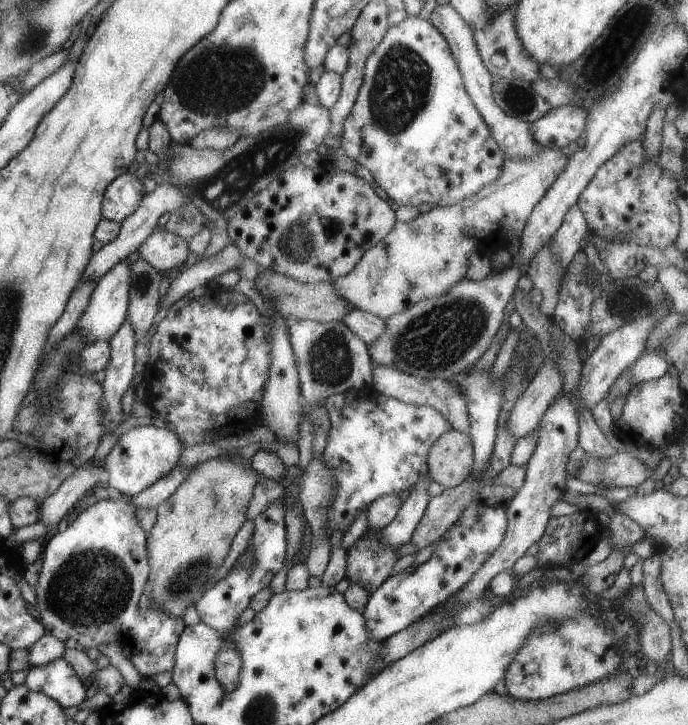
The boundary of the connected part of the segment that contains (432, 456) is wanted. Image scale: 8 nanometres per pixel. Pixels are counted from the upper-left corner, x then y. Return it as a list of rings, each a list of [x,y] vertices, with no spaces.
[[[446,430],[428,448],[428,476],[446,489],[456,487],[472,472],[473,449],[465,433]]]

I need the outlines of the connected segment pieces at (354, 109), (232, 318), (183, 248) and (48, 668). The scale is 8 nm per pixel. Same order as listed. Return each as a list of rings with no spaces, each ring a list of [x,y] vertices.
[[[407,15],[395,26],[388,27],[383,38],[367,56],[364,62],[362,81],[356,92],[355,100],[342,122],[339,150],[347,155],[347,158],[355,160],[357,164],[369,170],[374,181],[383,188],[381,193],[389,202],[397,207],[403,205],[419,206],[419,204],[431,204],[432,207],[446,207],[477,192],[480,187],[491,184],[501,172],[504,154],[499,145],[492,139],[489,127],[477,112],[473,101],[464,89],[464,82],[459,74],[456,62],[453,60],[450,48],[439,31],[428,21]]]
[[[213,283],[191,289],[170,304],[165,317],[155,325],[146,341],[149,362],[144,371],[144,401],[171,426],[181,444],[192,447],[201,443],[235,436],[260,422],[260,402],[270,356],[266,341],[266,320],[243,295]]]
[[[160,229],[153,231],[137,251],[139,258],[162,273],[184,266],[189,253],[187,239]]]
[[[62,656],[29,668],[23,684],[26,689],[46,694],[62,709],[77,706],[87,696],[84,684]]]

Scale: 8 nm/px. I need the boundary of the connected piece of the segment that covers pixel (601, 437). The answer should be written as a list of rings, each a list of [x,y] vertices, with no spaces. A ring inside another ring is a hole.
[[[577,409],[578,412],[578,442],[583,451],[589,453],[595,459],[605,459],[617,451],[607,439],[605,435],[597,428],[595,422],[591,418],[590,411],[585,409]]]

